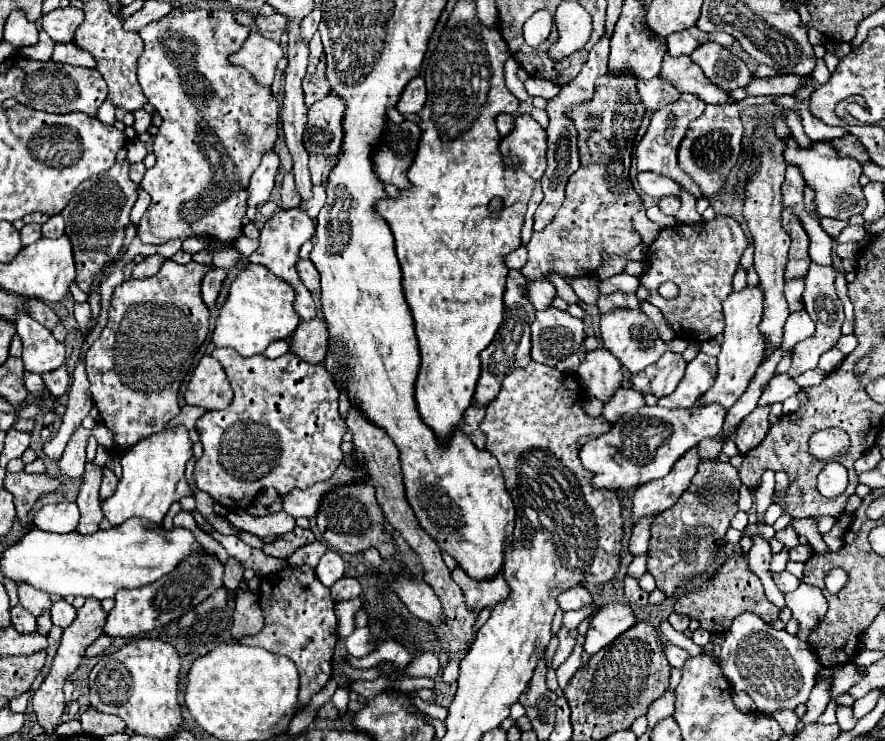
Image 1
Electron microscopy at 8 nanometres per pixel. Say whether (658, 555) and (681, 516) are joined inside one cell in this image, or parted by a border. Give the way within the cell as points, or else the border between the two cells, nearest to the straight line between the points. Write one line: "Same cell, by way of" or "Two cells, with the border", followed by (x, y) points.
Same cell, by way of (667, 534)

